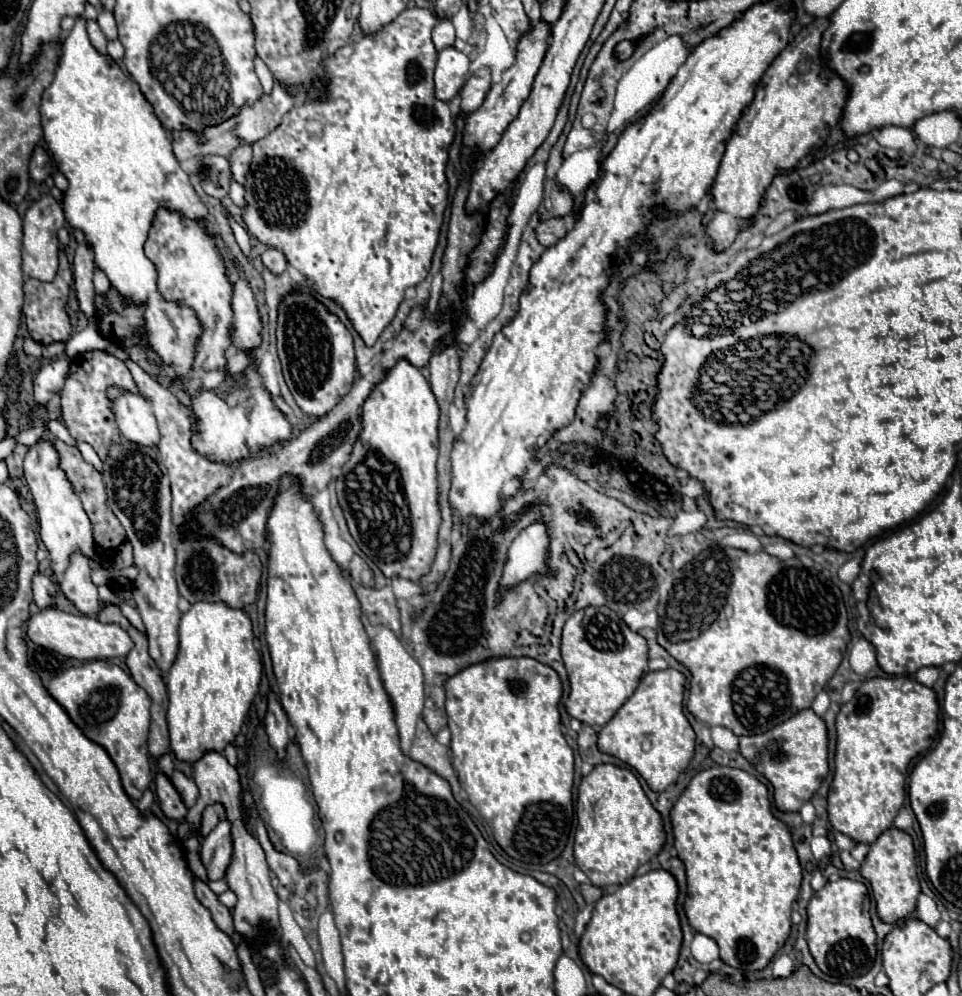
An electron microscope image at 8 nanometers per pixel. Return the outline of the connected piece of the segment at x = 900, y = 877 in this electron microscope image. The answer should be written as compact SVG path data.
M890 826L886 832L878 836L874 844L870 844L870 852L860 866L860 874L870 882L872 894L876 900L876 912L882 922L896 924L898 920L906 918L916 908L916 898L920 894L920 884L916 876L916 862L914 862L914 846L910 834Z

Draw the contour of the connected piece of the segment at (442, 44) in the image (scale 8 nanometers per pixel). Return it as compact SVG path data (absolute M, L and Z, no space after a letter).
M442 18L442 20L434 26L432 40L434 40L434 44L436 44L438 50L454 44L454 40L456 40L456 28L454 28L454 24L452 24L450 18Z

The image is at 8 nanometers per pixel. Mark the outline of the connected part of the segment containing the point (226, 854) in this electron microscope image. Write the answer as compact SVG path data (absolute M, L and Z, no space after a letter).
M222 820L202 842L200 858L206 866L208 880L222 880L232 856L232 838L230 838L230 822Z

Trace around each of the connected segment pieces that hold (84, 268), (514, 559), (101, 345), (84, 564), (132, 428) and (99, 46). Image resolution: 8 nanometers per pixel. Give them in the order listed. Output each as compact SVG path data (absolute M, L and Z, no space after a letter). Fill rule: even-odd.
M78 244L76 256L74 256L74 288L80 300L80 308L88 316L88 320L94 320L96 306L94 306L94 286L92 286L92 274L94 274L94 252L88 244Z
M532 524L520 532L508 550L508 562L500 588L508 588L526 580L532 574L548 574L546 568L548 534L544 524Z
M88 322L88 326L80 332L76 332L68 342L66 342L66 358L74 358L78 354L84 352L92 352L92 350L106 350L112 342L108 338L102 336L100 328L96 322Z
M74 554L68 570L60 580L62 594L76 606L76 610L84 616L98 616L102 612L98 588L90 580L90 560Z
M110 386L108 398L122 436L142 446L158 444L160 434L156 418L150 408L150 402L144 396L134 394L130 390L118 390L118 386Z
M86 20L86 30L88 30L88 36L90 36L92 46L94 46L100 54L106 56L106 54L108 54L108 50L106 50L106 38L104 38L102 30L98 28L96 20Z

